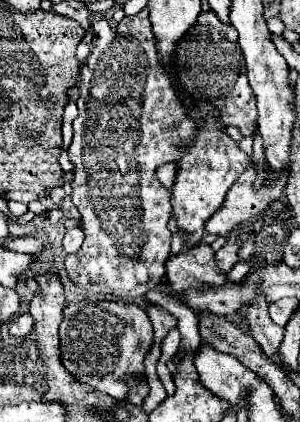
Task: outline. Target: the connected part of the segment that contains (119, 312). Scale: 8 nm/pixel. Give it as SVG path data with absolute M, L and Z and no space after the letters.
M76 299L64 309L64 321L60 323L60 351L64 367L78 377L78 381L108 393L118 401L130 401L142 405L148 389L132 389L132 373L144 371L144 355L152 343L152 323L146 311L134 303L112 299Z

